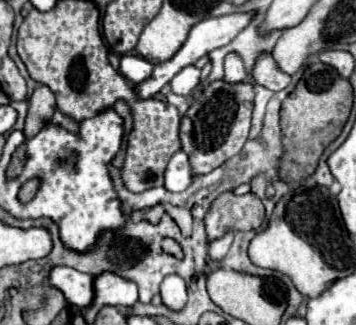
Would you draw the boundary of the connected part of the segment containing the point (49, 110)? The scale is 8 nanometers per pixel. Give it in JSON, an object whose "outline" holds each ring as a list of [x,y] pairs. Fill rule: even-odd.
{"outline":[[[41,84],[39,88],[35,88],[35,92],[29,98],[29,114],[23,134],[27,138],[39,134],[39,130],[43,130],[43,126],[51,122],[53,112],[55,112],[55,94],[49,90],[49,86]]]}

